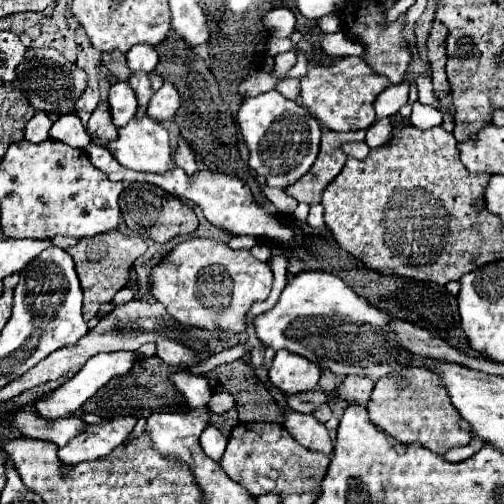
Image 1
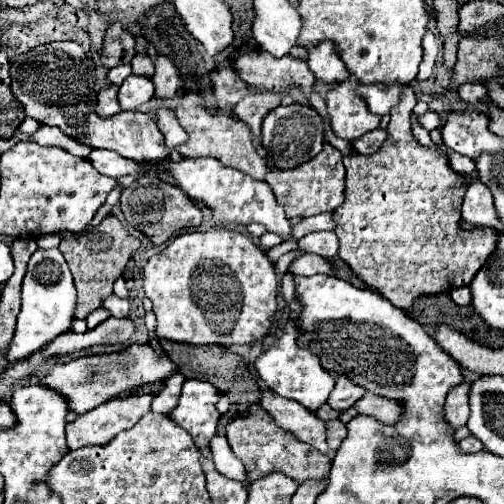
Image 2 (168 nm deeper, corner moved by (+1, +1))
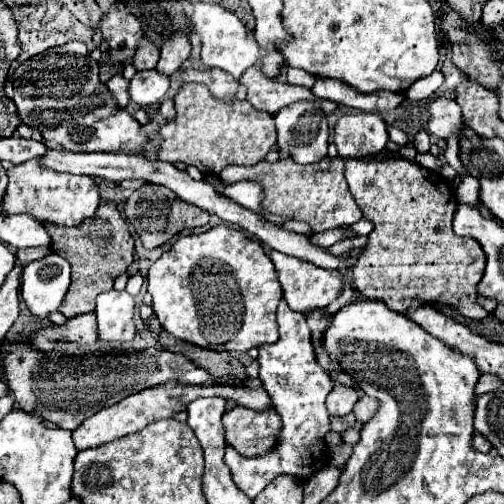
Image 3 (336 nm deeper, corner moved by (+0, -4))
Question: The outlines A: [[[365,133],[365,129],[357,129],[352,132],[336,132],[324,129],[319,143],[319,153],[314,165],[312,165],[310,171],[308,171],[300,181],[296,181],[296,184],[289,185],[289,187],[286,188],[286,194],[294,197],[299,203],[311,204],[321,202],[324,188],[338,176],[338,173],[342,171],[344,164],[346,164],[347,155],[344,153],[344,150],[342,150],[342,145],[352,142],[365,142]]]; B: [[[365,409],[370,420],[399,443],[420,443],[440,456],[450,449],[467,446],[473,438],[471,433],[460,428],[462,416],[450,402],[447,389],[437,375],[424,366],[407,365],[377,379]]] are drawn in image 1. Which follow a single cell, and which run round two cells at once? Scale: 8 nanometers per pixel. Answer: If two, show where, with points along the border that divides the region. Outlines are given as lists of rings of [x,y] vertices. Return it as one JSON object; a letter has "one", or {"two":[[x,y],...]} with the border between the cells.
{"A":"one","B":"one"}

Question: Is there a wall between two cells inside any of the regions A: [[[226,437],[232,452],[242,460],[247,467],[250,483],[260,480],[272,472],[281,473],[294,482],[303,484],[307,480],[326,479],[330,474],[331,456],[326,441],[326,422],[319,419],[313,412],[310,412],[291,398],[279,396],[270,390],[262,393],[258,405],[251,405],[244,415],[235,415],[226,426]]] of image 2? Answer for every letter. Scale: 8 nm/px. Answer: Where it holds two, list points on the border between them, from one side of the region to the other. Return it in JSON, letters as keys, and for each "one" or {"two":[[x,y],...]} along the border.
{"A":{"two":[[258,405],[278,425],[290,431],[304,443],[308,443],[321,453],[328,455]]}}

